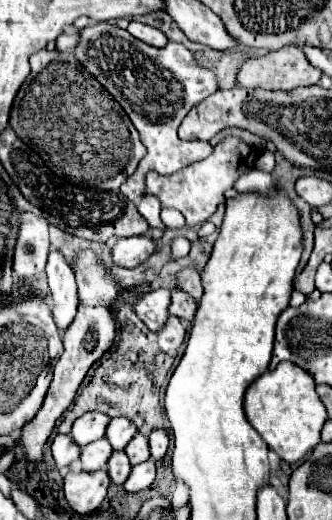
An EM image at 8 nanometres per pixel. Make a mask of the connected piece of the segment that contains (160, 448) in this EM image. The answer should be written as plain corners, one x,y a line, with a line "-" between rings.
155,430
155,432
151,432
151,436
149,436
149,448
151,448
151,458
153,458
155,462
165,456
167,446
169,446
169,436
167,436
165,430

